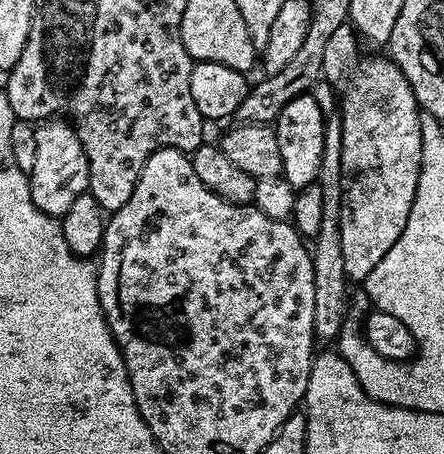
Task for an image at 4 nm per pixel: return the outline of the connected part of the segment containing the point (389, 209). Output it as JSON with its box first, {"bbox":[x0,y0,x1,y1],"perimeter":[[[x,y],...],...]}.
{"bbox":[323,25,422,285],"perimeter":[[[345,25],[331,34],[325,49],[323,78],[338,92],[338,115],[342,129],[341,189],[343,207],[340,215],[341,247],[345,277],[356,285],[363,284],[374,265],[394,249],[394,241],[402,237],[420,176],[422,133],[420,132],[421,108],[410,89],[410,81],[393,63],[391,58],[364,59],[360,63],[361,40],[351,26]]]}

